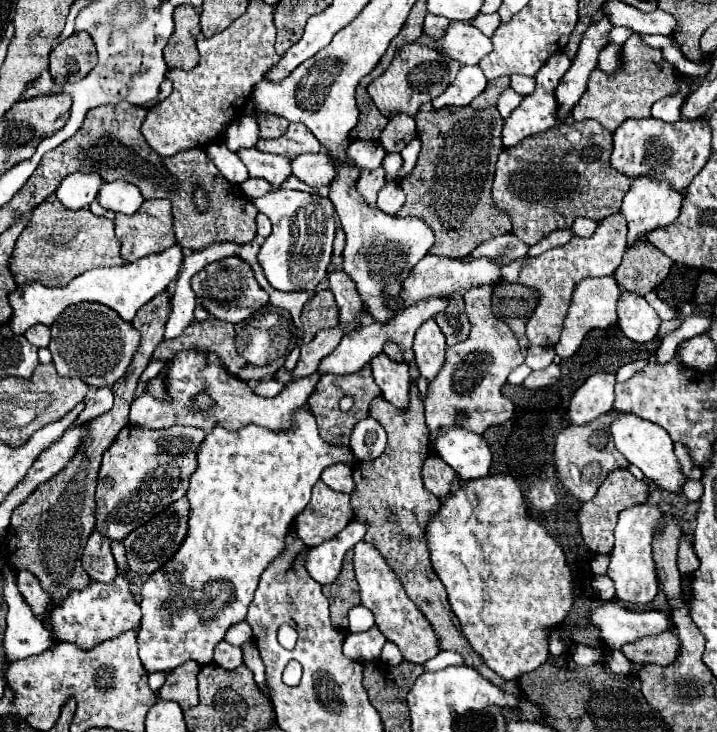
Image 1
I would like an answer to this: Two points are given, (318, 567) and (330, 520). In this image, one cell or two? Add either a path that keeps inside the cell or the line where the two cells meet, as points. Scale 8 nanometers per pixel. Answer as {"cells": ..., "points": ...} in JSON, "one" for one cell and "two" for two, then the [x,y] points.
{"cells":"two","points":[[310,548],[318,547],[319,545],[321,545],[321,543],[324,543],[329,539],[335,538],[335,535],[338,535],[352,520],[354,520]]}

